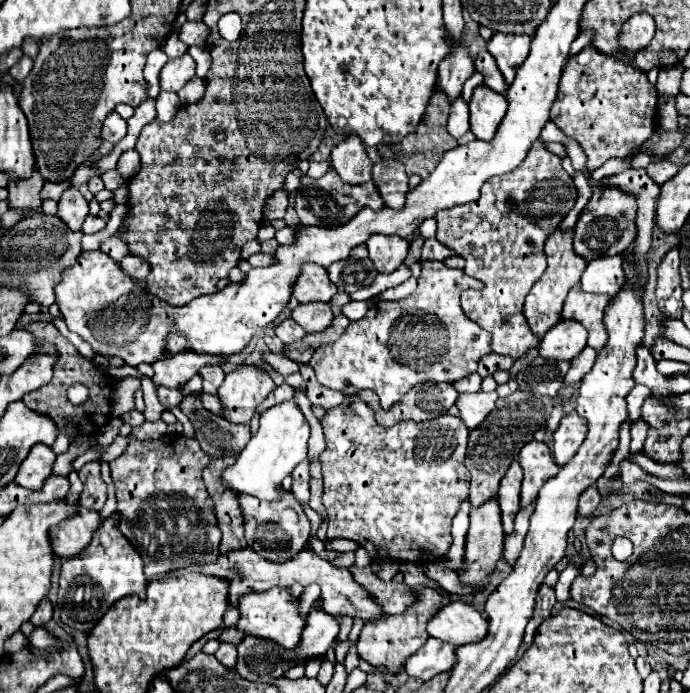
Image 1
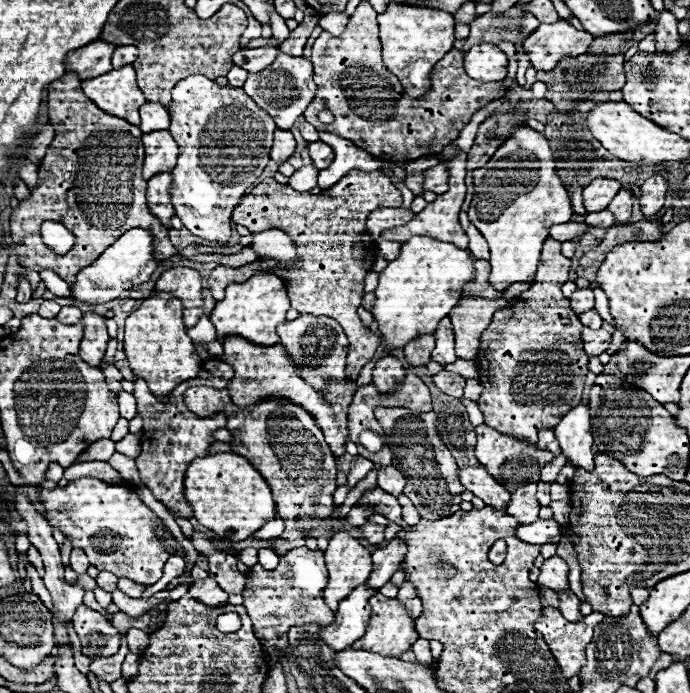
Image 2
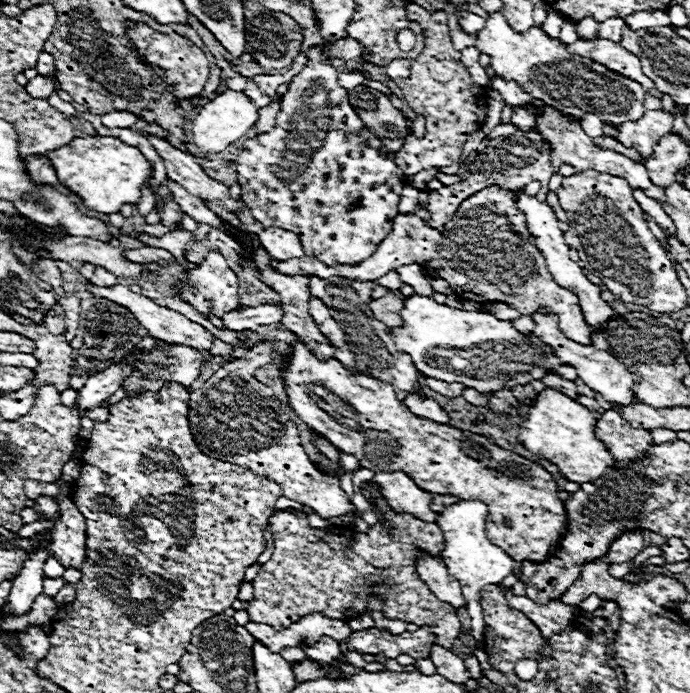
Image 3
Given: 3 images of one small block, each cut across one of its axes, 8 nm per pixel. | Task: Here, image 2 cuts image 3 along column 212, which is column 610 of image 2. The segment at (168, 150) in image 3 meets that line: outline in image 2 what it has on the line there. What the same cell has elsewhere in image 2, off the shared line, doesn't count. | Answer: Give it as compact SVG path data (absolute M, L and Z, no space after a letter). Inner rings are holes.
M596 178L590 186L582 190L582 202L588 212L602 212L610 202L612 196L620 190L620 182L608 180L608 178Z

